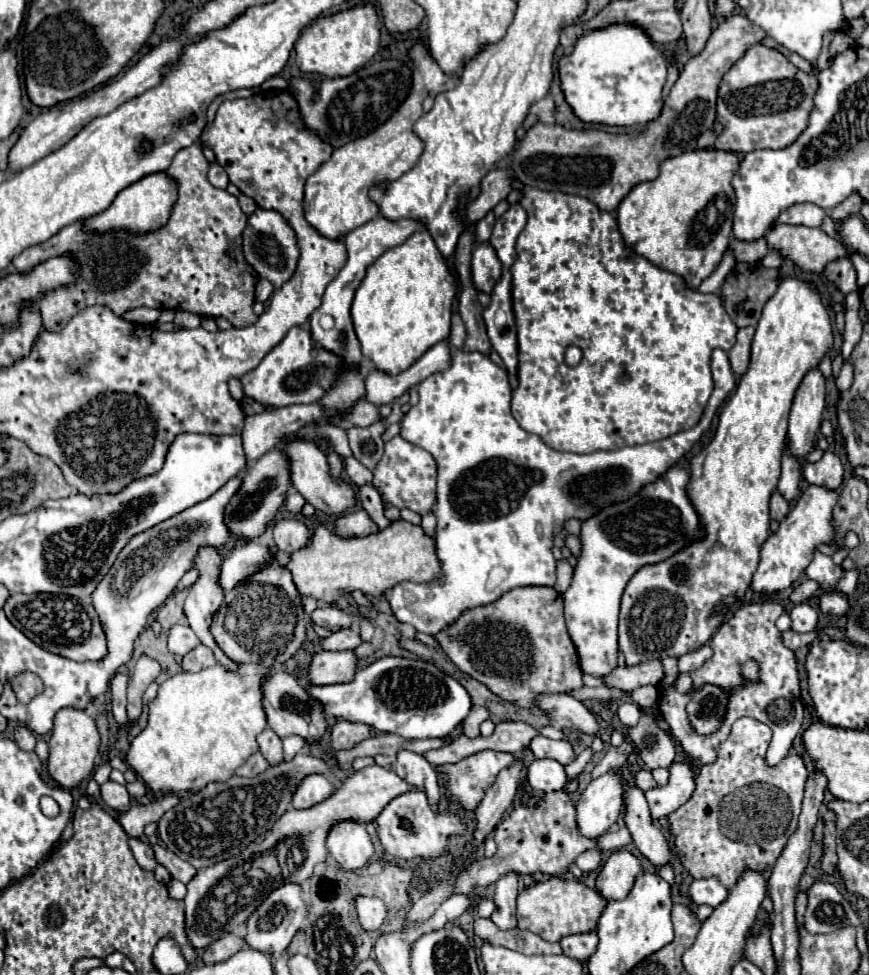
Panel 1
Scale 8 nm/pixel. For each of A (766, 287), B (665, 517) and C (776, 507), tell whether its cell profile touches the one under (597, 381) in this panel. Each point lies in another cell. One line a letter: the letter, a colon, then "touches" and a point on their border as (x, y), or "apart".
A: touches (727, 314)
B: apart
C: apart

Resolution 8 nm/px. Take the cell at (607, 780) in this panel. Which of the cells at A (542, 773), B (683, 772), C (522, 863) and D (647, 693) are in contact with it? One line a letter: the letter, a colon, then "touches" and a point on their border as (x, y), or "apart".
A: apart
B: apart
C: touches (576, 825)
D: apart

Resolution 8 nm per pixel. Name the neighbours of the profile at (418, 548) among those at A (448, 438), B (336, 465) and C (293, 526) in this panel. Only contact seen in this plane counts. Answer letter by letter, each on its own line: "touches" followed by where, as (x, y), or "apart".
A: touches (422, 582)
B: apart
C: touches (302, 547)

